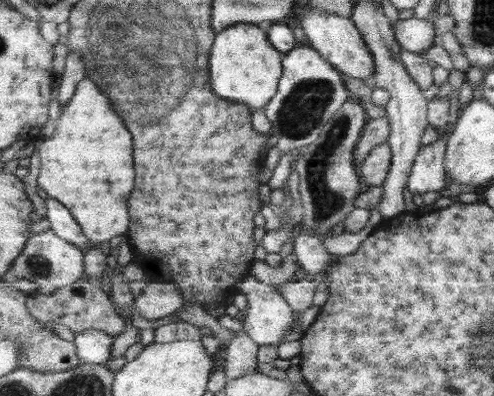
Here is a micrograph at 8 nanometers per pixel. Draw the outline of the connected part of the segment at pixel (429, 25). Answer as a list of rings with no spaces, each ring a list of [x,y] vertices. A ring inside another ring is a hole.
[[[397,19],[393,21],[396,28],[397,42],[400,48],[405,48],[415,53],[420,54],[421,51],[429,49],[435,41],[436,34],[439,30],[433,19]]]

